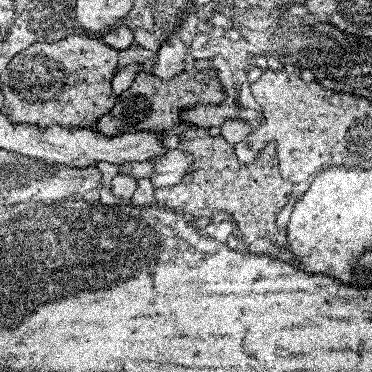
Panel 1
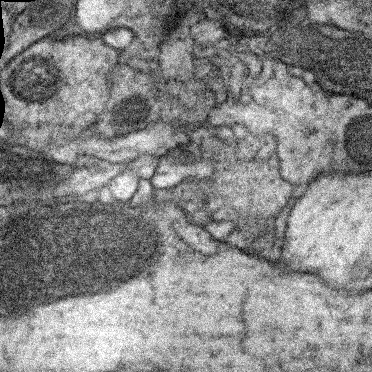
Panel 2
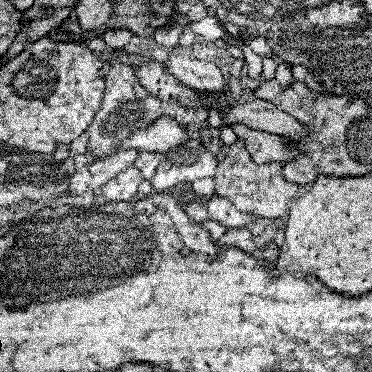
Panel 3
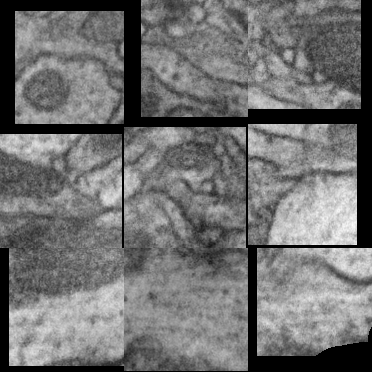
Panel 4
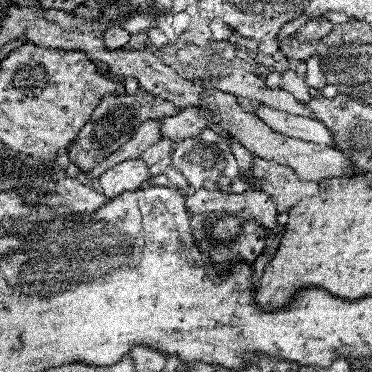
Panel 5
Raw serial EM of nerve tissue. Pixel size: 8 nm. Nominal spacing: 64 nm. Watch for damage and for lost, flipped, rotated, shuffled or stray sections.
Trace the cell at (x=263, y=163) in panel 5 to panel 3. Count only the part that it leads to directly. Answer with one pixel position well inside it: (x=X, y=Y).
(x=262, y=189)

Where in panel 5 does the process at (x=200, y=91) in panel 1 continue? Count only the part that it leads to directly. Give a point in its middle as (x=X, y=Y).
(x=116, y=118)

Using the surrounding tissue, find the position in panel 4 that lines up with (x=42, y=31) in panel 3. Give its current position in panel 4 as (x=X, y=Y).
(x=56, y=42)

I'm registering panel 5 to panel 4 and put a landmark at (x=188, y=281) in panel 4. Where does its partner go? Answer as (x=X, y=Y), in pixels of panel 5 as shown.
(x=188, y=283)

